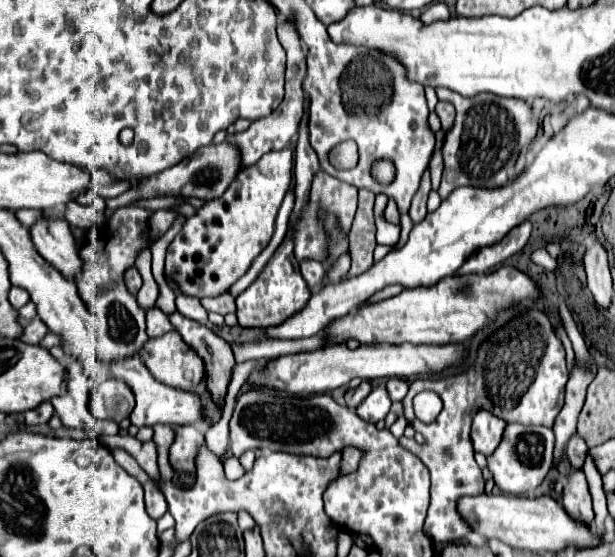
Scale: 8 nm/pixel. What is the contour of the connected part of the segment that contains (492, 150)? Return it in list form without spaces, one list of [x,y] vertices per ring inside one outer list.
[[[436,88],[438,100],[452,102],[456,108],[454,126],[446,132],[444,140],[444,174],[440,184],[440,196],[448,194],[458,186],[482,186],[494,188],[508,182],[508,168],[514,166],[520,150],[528,148],[536,136],[538,120],[532,118],[530,104],[518,98],[502,98],[482,94],[476,98],[464,98],[446,88]]]

